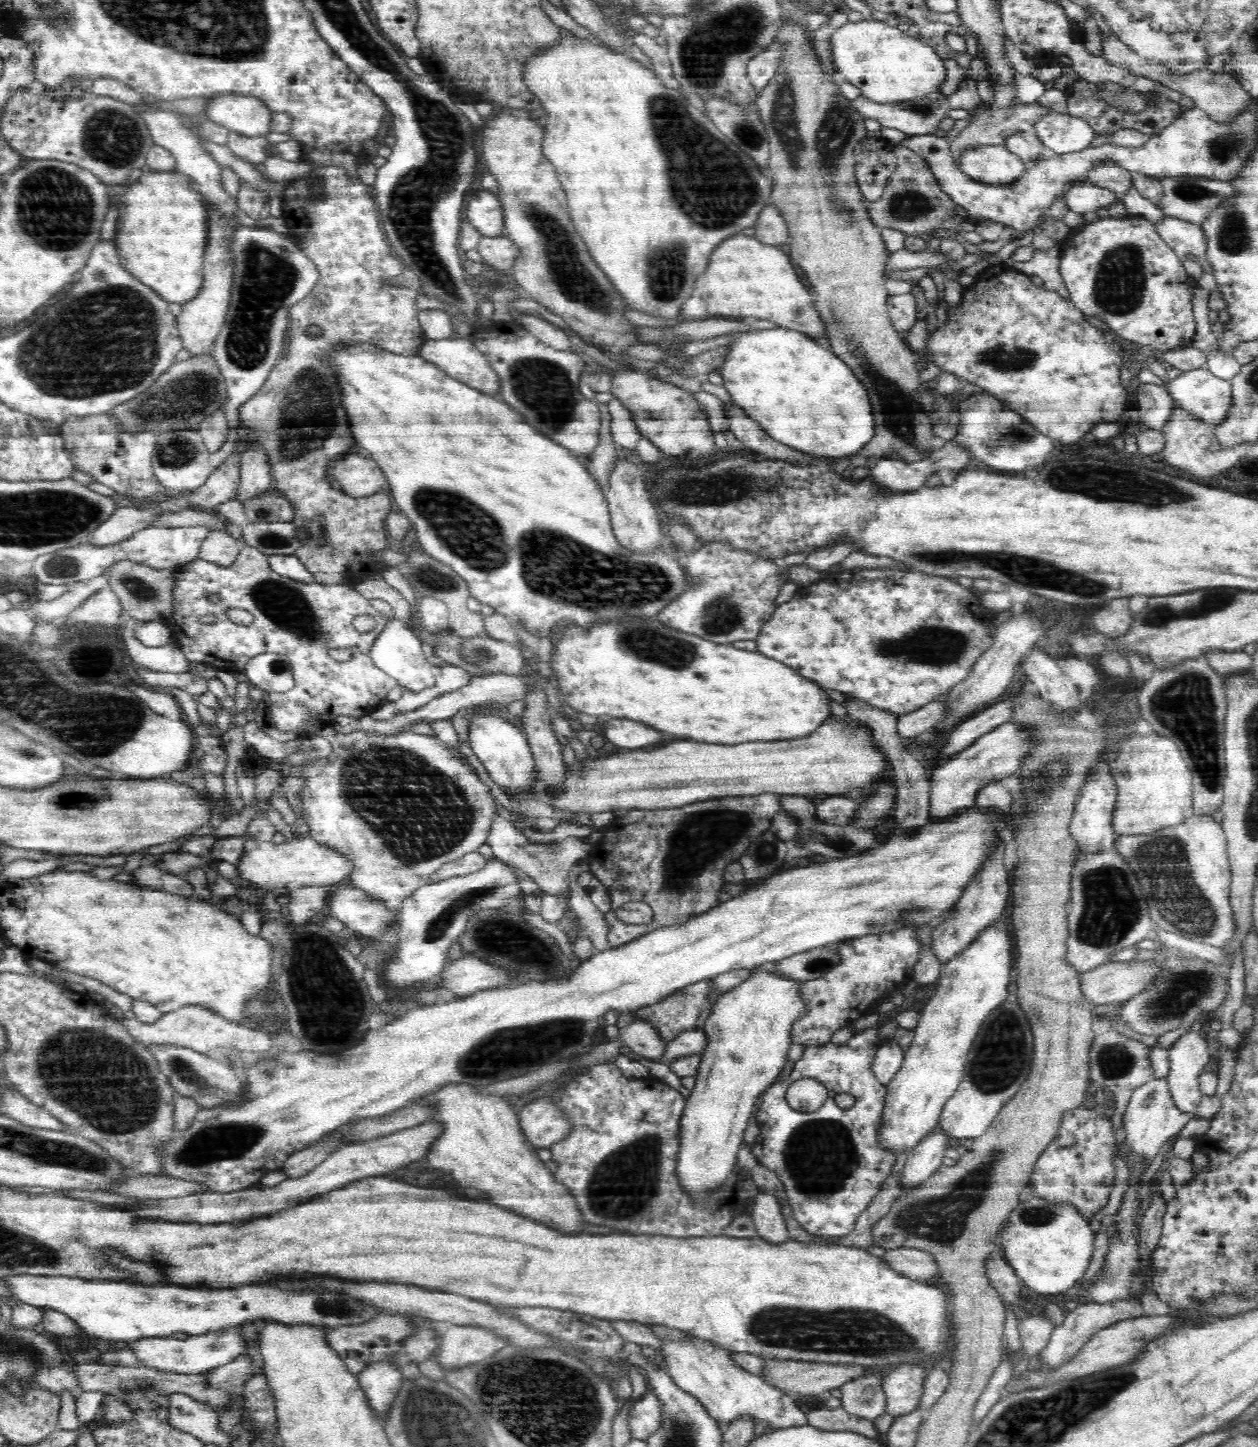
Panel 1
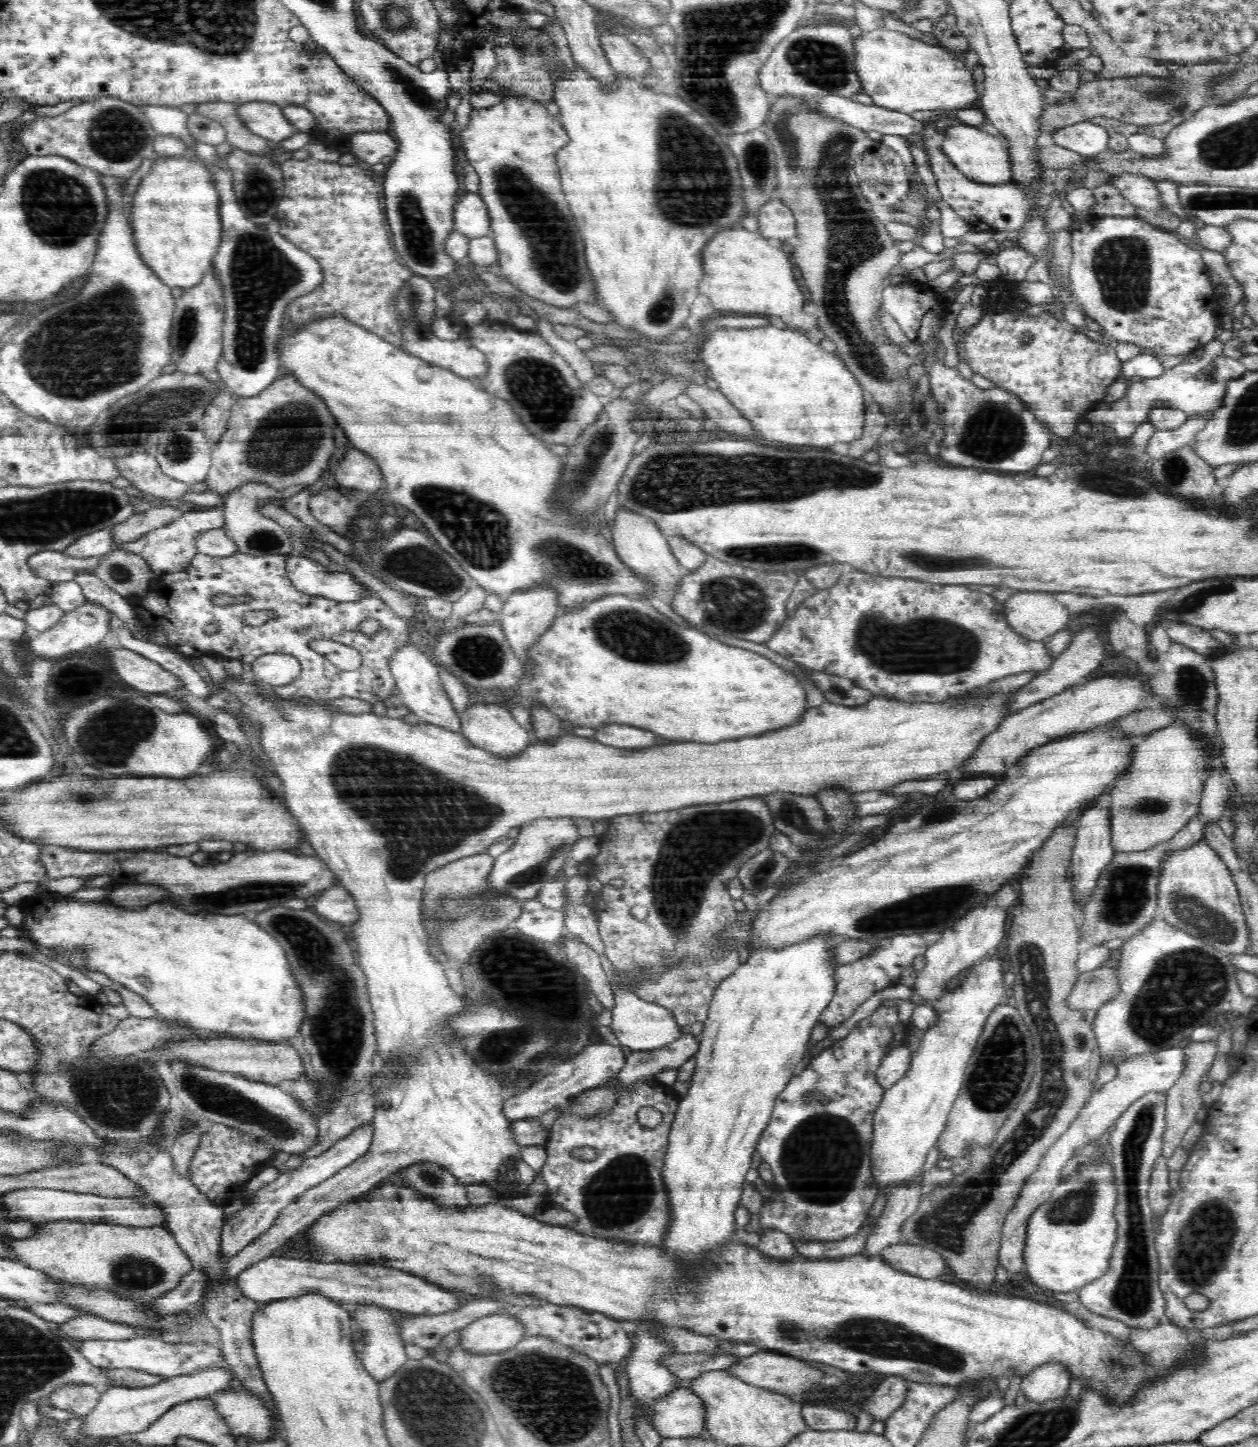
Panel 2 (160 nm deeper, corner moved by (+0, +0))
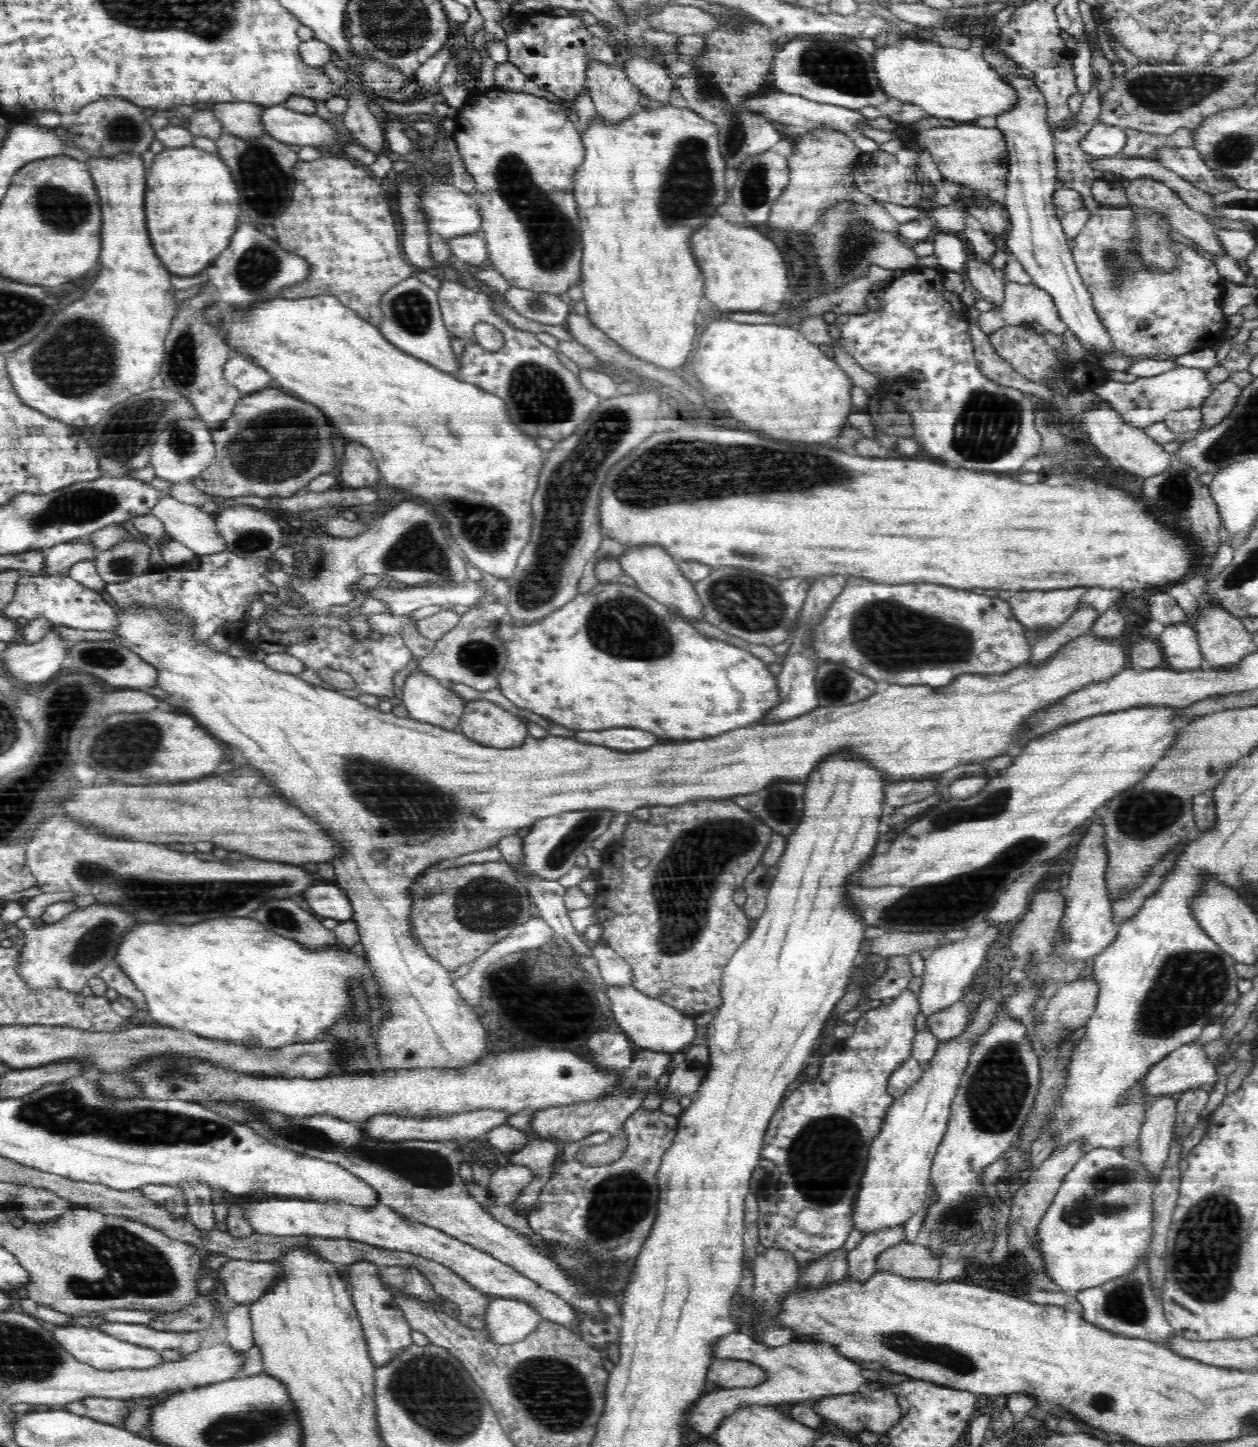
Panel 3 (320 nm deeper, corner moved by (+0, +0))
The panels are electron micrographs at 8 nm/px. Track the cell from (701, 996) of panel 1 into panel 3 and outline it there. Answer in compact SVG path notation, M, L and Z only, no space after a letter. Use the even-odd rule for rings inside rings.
M704 800L704 804L680 804L680 808L652 808L652 818L650 822L630 822L624 838L620 840L620 846L614 844L608 850L603 850L604 860L602 860L602 870L594 870L593 876L597 878L598 891L593 896L593 907L598 915L598 925L602 926L603 934L601 940L605 941L610 948L616 951L634 972L632 987L639 992L649 995L650 998L660 1000L664 1004L672 1006L674 1009L686 1015L690 1019L696 1019L704 1012L710 1012L721 1006L721 976L724 967L732 959L735 952L746 942L751 931L748 929L748 919L742 909L735 905L733 894L743 888L744 878L756 868L756 864L761 862L762 855L771 841L773 830L760 820L756 820L754 813L750 809L736 806L730 800ZM646 856L650 862L646 868L636 868L634 860Z

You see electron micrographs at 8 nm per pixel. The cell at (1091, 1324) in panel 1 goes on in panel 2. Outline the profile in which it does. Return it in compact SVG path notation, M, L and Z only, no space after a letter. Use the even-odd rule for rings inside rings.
M1042 1364L1022 1379L1020 1392L1034 1401L1057 1399L1068 1392L1071 1376L1065 1366Z

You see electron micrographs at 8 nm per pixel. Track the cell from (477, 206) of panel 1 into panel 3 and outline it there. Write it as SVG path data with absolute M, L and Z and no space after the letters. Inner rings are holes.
M452 183L430 186L422 192L422 199L432 233L449 239L482 232L479 205L471 194L460 192Z

